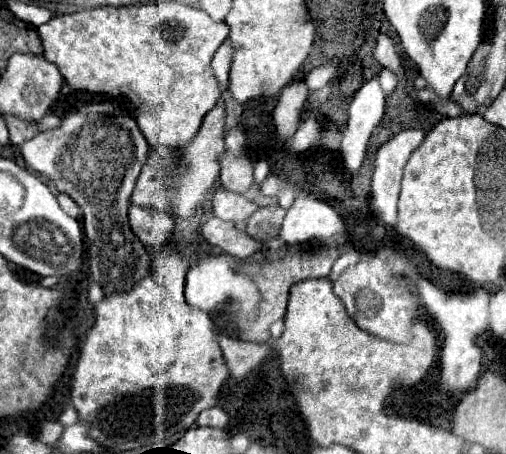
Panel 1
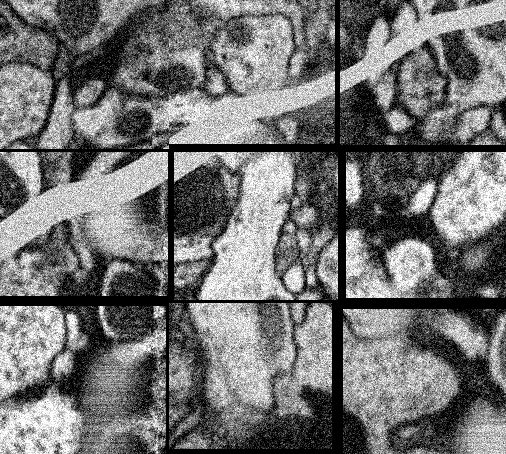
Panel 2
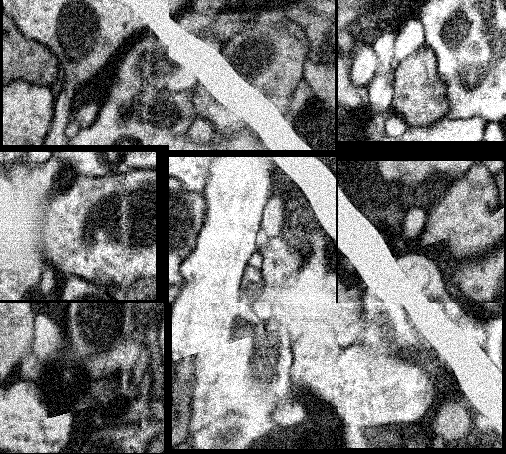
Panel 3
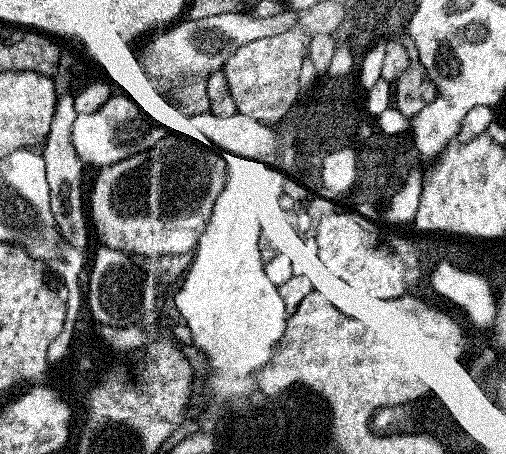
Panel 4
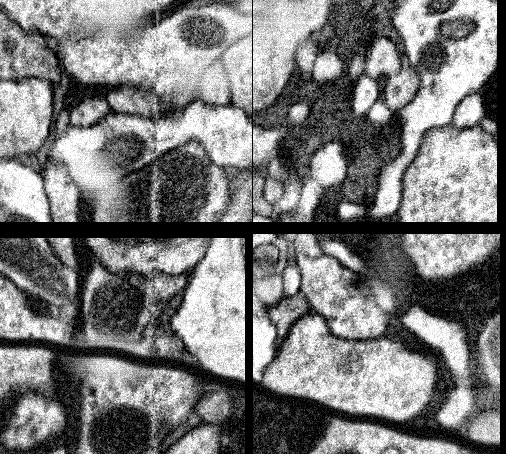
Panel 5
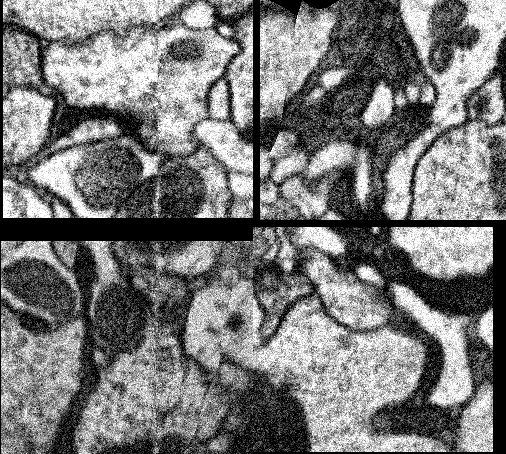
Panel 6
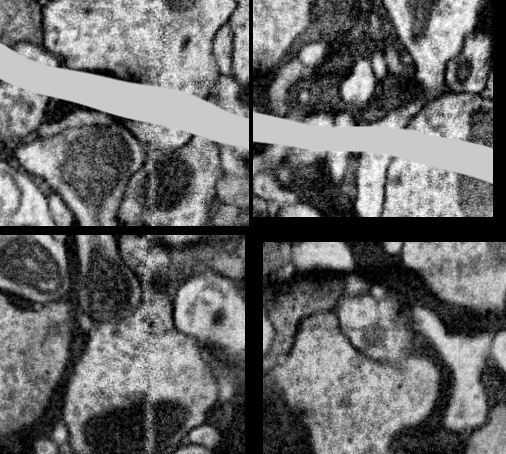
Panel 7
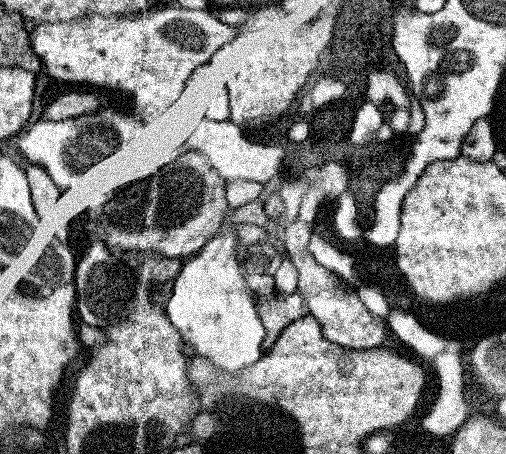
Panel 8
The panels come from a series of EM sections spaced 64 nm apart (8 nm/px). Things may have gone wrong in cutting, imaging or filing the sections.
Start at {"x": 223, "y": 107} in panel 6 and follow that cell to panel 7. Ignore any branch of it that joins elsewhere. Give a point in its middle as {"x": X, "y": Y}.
{"x": 224, "y": 41}

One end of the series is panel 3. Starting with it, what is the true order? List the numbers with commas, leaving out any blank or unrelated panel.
3, 2, 4, 5, 8, 6, 7, 1

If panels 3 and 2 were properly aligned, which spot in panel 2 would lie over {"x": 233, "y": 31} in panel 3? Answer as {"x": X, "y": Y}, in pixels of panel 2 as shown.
{"x": 223, "y": 11}

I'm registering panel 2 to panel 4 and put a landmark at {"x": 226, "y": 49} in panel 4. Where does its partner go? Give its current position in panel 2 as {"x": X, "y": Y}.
{"x": 218, "y": 24}

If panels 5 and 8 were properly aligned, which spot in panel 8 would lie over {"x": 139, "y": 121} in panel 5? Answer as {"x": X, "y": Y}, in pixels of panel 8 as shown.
{"x": 119, "y": 115}

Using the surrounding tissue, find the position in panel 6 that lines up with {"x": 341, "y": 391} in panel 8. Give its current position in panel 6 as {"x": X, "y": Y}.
{"x": 347, "y": 372}

